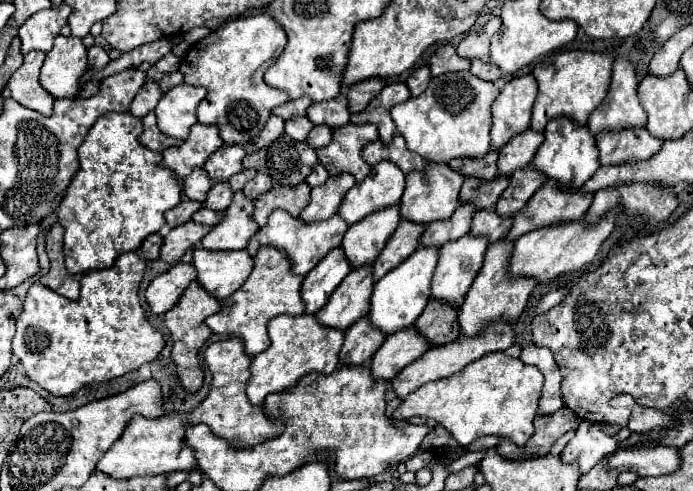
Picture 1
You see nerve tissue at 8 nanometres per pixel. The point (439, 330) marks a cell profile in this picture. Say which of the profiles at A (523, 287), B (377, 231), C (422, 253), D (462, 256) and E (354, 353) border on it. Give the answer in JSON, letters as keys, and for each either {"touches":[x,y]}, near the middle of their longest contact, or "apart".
{"A":{"touches":[458,321]},"B":"apart","C":{"touches":[422,312]},"D":{"touches":[445,301]},"E":"apart"}

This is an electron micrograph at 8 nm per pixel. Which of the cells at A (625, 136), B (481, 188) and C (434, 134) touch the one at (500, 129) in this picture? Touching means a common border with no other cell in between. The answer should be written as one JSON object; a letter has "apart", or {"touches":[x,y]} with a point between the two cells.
{"A":"apart","B":"apart","C":{"touches":[491,118]}}

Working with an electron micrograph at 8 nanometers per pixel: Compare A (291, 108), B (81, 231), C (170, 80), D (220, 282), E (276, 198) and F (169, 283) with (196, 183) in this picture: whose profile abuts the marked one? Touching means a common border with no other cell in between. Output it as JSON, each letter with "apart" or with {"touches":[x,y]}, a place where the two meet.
{"A":"apart","B":{"touches":[180,188]},"C":"apart","D":"apart","E":"apart","F":"apart"}

